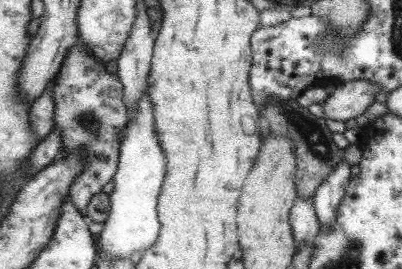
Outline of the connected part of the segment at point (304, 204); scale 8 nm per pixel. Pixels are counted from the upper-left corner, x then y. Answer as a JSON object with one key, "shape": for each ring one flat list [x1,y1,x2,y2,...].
{"shape":[[309,197,307,199,296,198,294,206,290,209,289,222,293,230,296,250,299,245,313,245,320,225]]}

